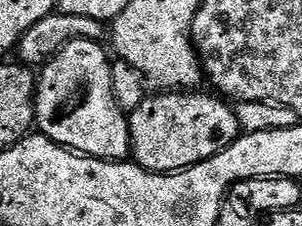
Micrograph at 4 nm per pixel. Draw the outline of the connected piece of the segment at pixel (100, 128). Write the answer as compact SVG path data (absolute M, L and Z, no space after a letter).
M74 39L42 64L35 85L35 127L38 134L44 135L46 139L52 139L57 145L77 151L80 155L123 161L131 153L131 125L128 116L113 97L112 60L107 59L103 45L93 39Z

